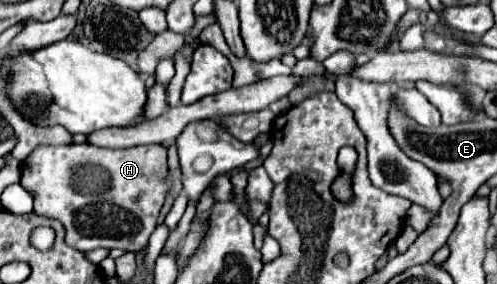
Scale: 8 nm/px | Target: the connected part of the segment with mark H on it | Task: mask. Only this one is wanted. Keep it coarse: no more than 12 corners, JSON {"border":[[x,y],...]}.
{"border":[[41,145],[21,185],[69,247],[141,251],[167,149]]}

